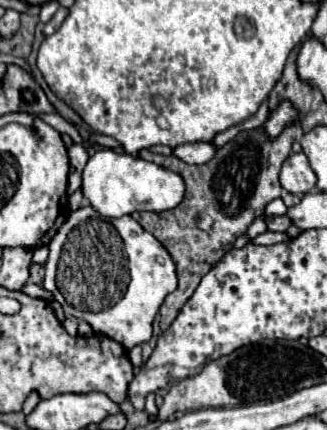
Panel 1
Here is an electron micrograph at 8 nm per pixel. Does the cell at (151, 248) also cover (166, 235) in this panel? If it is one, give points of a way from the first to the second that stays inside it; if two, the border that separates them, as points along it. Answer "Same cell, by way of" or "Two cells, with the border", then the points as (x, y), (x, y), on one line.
Two cells, with the border (132, 216), (141, 224), (145, 231), (148, 231), (165, 247), (177, 268), (177, 288), (165, 297), (158, 314)

